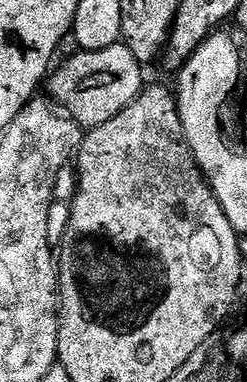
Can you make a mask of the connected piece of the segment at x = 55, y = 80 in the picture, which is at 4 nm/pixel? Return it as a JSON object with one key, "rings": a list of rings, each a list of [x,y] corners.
{"rings":[[[125,43],[92,53],[80,51],[77,56],[66,58],[62,64],[59,70],[56,68],[50,74],[50,96],[56,106],[66,110],[87,131],[97,128],[101,123],[109,123],[109,119],[125,111],[125,107],[129,107],[129,103],[133,103],[133,99],[137,99],[145,88],[144,66]]]}

